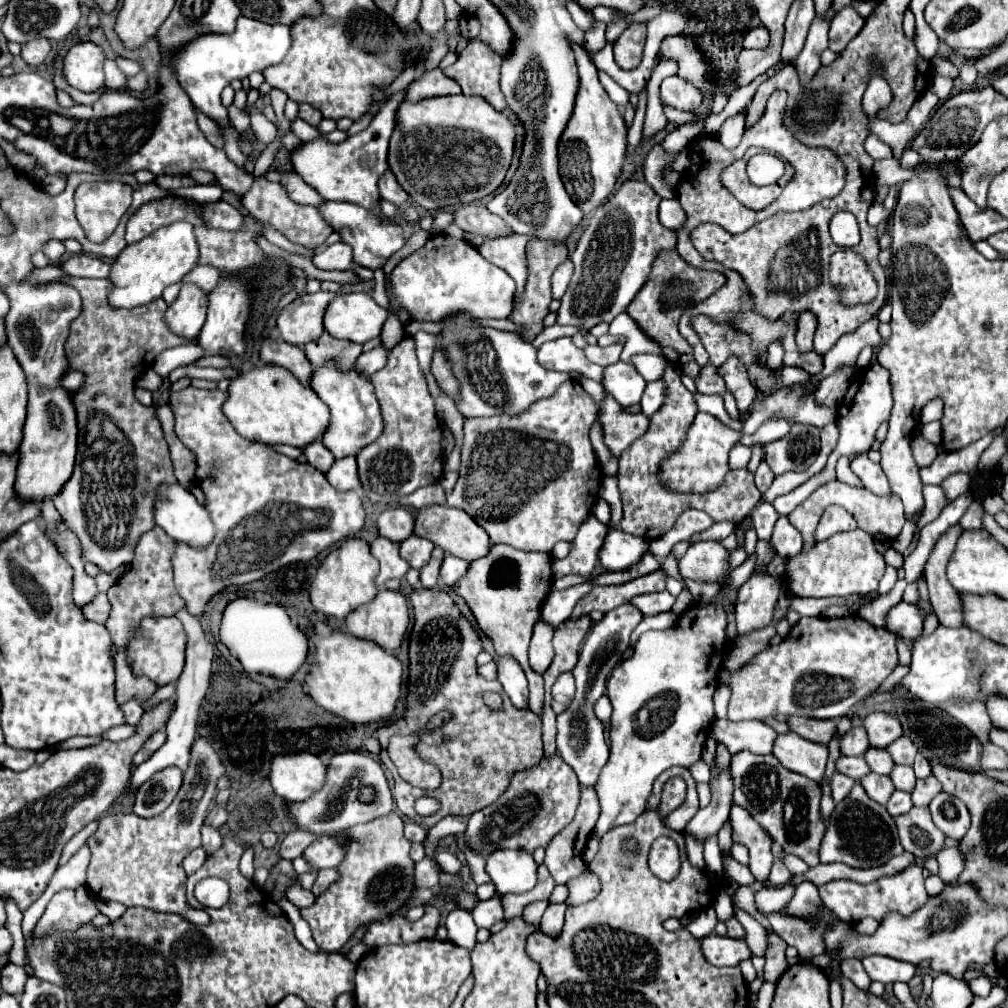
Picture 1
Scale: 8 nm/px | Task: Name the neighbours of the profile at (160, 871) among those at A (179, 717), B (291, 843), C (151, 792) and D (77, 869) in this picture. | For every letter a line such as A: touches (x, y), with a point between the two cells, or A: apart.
A: touches (189, 753)
B: apart
C: touches (167, 807)
D: touches (89, 862)

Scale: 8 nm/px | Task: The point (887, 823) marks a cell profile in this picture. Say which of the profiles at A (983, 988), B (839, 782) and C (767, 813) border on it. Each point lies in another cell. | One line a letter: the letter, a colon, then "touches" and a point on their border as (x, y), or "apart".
A: apart
B: touches (848, 794)
C: touches (822, 840)

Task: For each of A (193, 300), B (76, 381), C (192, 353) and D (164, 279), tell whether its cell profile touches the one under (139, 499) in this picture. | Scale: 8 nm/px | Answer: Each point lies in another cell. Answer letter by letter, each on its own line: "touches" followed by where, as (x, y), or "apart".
A: touches (172, 330)
B: touches (84, 375)
C: touches (172, 347)
D: touches (124, 307)

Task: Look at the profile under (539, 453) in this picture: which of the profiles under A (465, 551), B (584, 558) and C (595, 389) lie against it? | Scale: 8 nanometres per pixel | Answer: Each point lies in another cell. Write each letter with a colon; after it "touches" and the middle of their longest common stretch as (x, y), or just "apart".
A: touches (473, 518)
B: touches (579, 525)
C: touches (587, 393)

